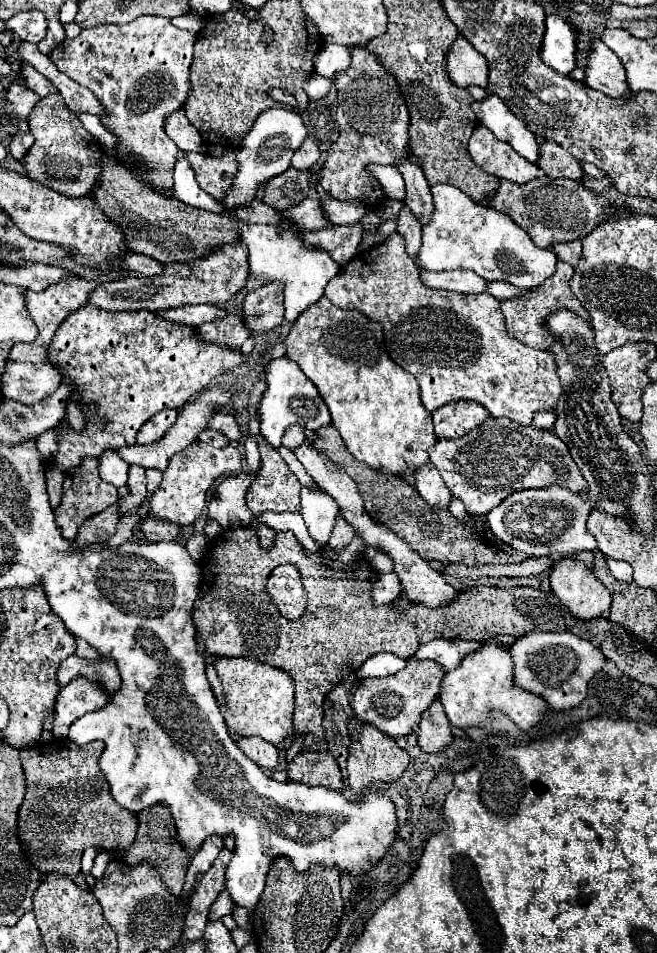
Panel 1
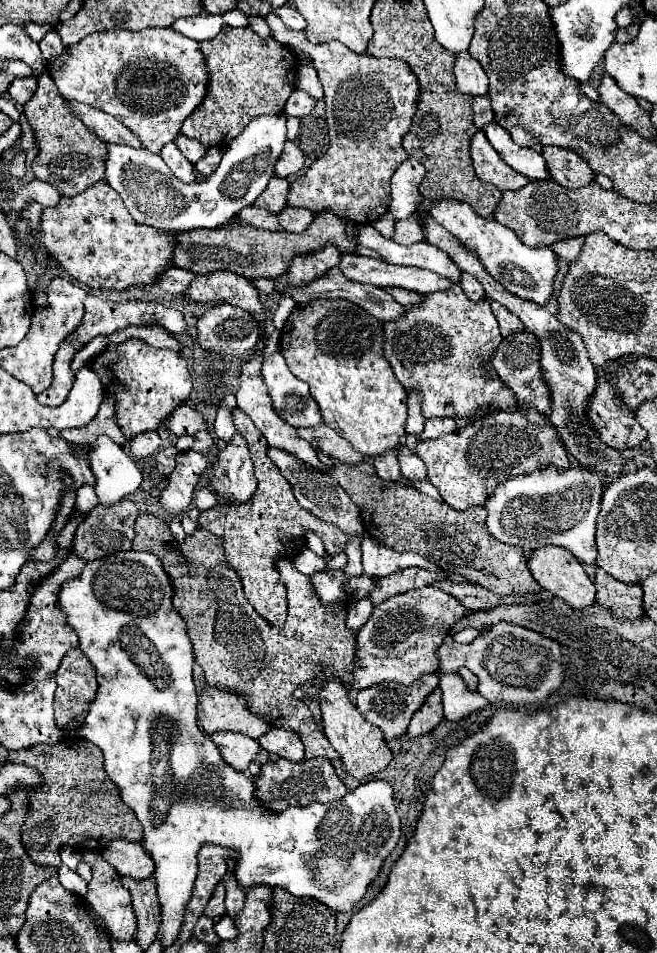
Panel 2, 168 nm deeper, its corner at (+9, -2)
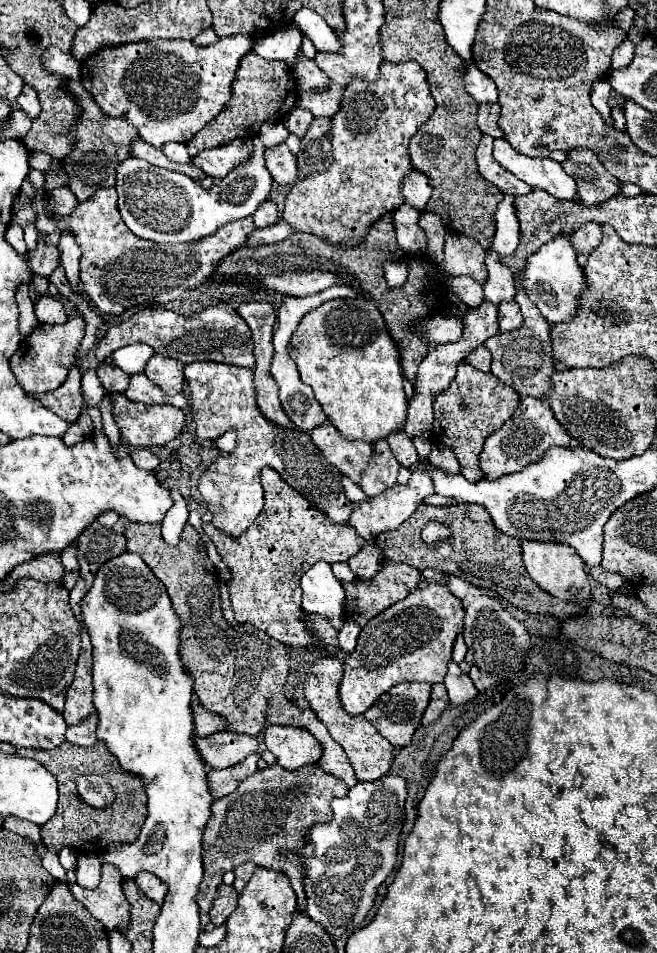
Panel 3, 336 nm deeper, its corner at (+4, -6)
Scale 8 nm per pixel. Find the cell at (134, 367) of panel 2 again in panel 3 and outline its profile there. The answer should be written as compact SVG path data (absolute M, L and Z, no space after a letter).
M152 355L144 369L144 375L150 381L154 381L160 389L164 389L168 395L176 395L184 387L182 369L184 369L184 363L176 359L170 359L164 355Z

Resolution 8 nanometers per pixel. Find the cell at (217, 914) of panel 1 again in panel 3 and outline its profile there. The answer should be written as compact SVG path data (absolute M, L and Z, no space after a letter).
M222 883L222 885L218 887L214 905L212 905L212 909L210 909L210 921L212 921L214 925L224 925L226 919L228 919L228 915L236 909L236 899L238 899L236 889Z

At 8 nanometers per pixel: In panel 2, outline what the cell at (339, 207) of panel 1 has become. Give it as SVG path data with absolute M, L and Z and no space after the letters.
M287 207L279 213L281 225L285 231L293 231L293 233L301 233L303 229L307 229L311 225L311 221L315 219L315 213L311 213L311 209L295 209L295 207Z

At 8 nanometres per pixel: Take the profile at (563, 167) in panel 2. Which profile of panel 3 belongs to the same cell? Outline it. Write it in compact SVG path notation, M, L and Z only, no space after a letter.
M572 149L562 167L578 183L578 199L586 207L596 207L620 193L620 181L604 169L592 149Z

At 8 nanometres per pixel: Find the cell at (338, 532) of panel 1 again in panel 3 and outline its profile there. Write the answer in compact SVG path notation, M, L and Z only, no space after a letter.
M270 467L262 471L262 487L264 509L240 539L232 541L212 523L204 523L202 529L206 537L216 545L226 565L232 569L232 579L226 585L230 589L236 621L250 623L282 645L294 649L318 647L320 641L312 633L310 621L304 619L304 611L300 607L300 577L316 561L348 561L364 547L366 541L362 541L348 523L328 521L320 509L296 493Z

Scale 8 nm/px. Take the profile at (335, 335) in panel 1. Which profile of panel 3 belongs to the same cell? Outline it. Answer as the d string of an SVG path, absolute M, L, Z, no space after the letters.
M332 299L310 311L296 327L290 343L290 357L298 365L300 377L314 389L318 403L328 415L330 423L346 437L376 443L398 431L406 421L404 377L400 369L400 353L392 341L384 319L376 305L368 299Z

